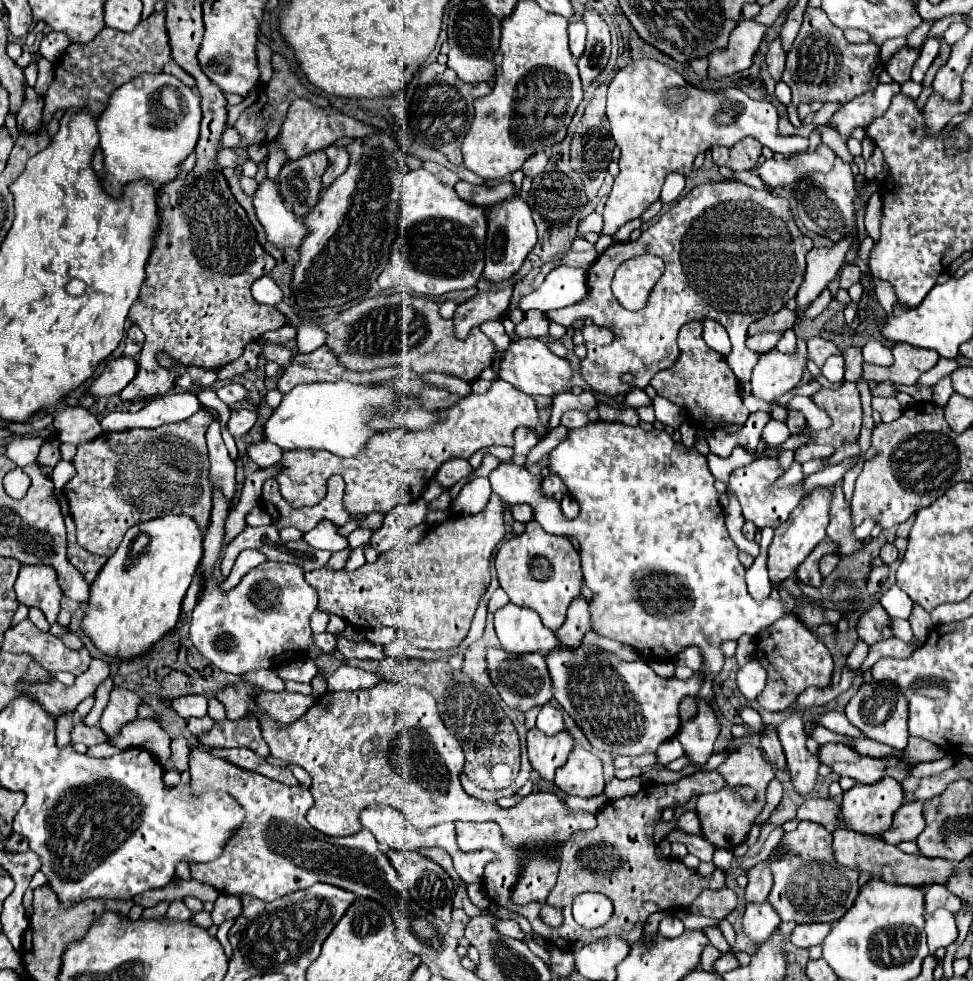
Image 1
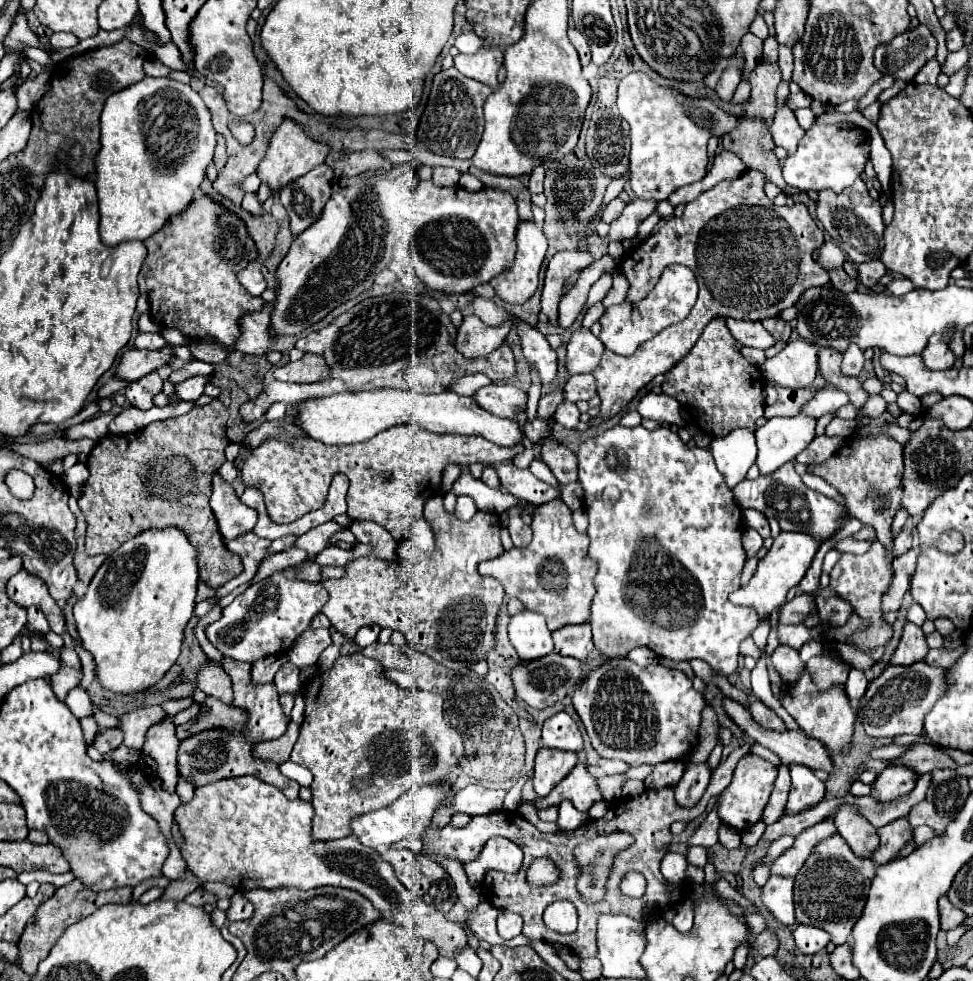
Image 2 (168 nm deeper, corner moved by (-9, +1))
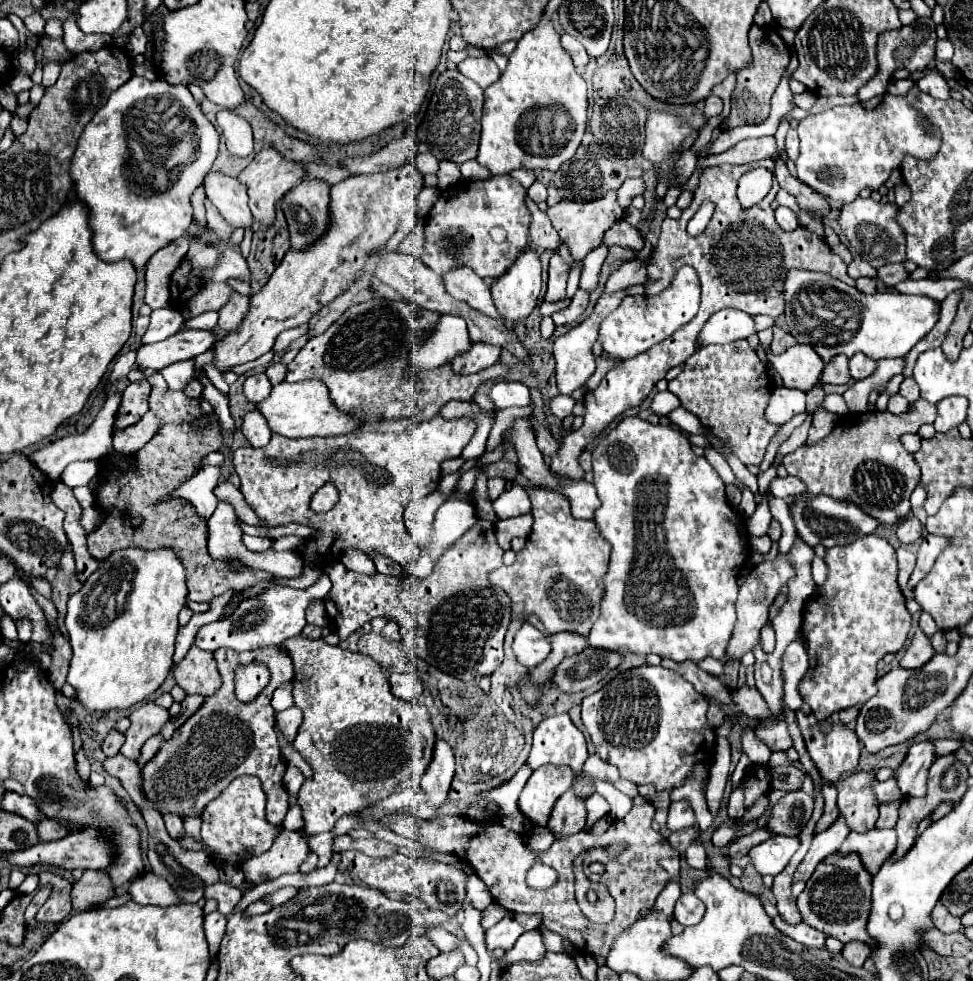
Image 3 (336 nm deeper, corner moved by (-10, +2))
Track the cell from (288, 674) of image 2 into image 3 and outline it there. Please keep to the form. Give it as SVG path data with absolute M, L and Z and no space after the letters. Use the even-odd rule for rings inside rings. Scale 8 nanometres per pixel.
M283 682L275 692L273 692L273 700L271 706L275 708L275 712L287 710L289 706L293 706L293 682Z

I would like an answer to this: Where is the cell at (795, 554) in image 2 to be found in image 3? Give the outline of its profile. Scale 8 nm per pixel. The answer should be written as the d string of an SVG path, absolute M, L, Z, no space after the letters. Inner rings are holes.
M777 554L775 560L765 560L763 564L757 564L745 584L739 588L739 598L737 598L737 624L735 624L735 630L733 630L733 638L729 642L729 648L727 648L727 658L735 658L735 660L741 660L741 656L745 652L751 650L751 646L755 646L755 642L759 640L759 632L763 628L763 624L769 622L769 606L773 604L773 600L777 598L777 594L781 592L783 586L787 586L789 580L795 578L795 568L791 566L789 562L789 554Z

